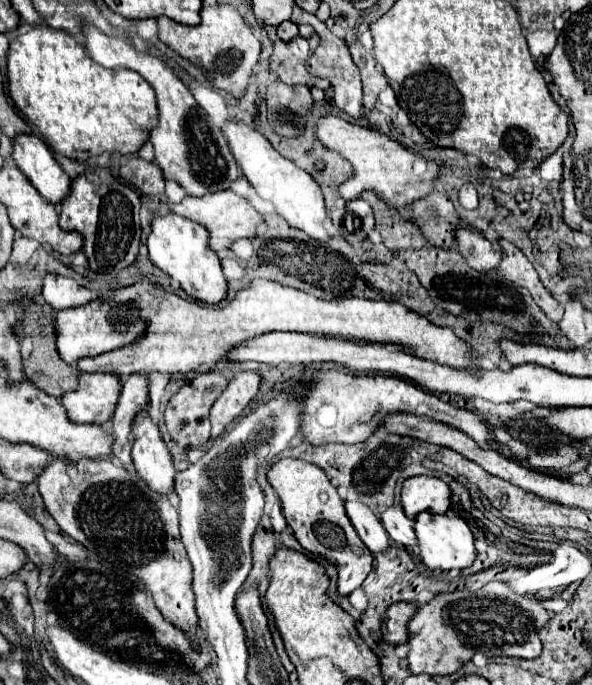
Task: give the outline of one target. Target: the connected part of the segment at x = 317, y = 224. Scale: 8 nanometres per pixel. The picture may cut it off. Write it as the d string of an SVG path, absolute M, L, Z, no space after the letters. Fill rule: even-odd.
M232 119L224 125L226 131L226 139L230 145L230 151L234 155L234 159L238 161L244 177L248 179L248 183L256 189L256 193L270 201L274 205L274 209L278 211L278 215L282 215L288 225L302 229L308 237L312 237L314 241L326 243L330 239L326 223L328 223L328 213L324 207L324 197L322 191L318 187L318 183L314 181L314 177L310 173L306 173L304 169L296 167L292 161L284 159L270 143L268 139L258 133L256 129L248 127L246 123Z

